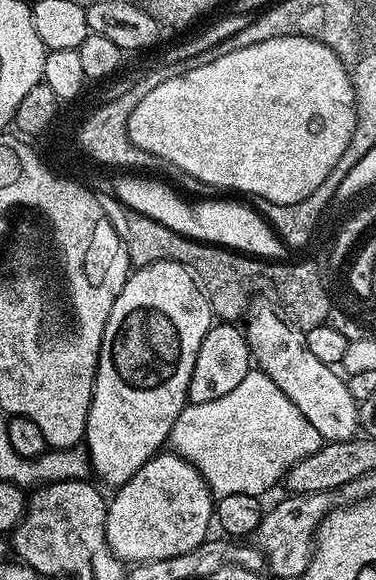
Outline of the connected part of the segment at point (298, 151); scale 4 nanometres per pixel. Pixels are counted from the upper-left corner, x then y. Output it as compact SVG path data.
M287 36L270 38L267 42L258 42L231 51L219 57L207 66L195 66L195 70L187 70L175 78L168 78L162 85L156 86L147 98L143 98L135 110L129 112L129 121L124 124L127 139L140 152L150 152L152 156L163 158L179 170L191 174L199 182L209 185L210 189L234 188L237 192L246 192L246 197L258 196L271 203L287 204L302 202L309 194L314 193L327 174L334 169L335 164L343 155L347 142L355 130L356 110L353 103L353 84L349 81L349 72L340 56L337 56L322 40L312 40L306 36Z

